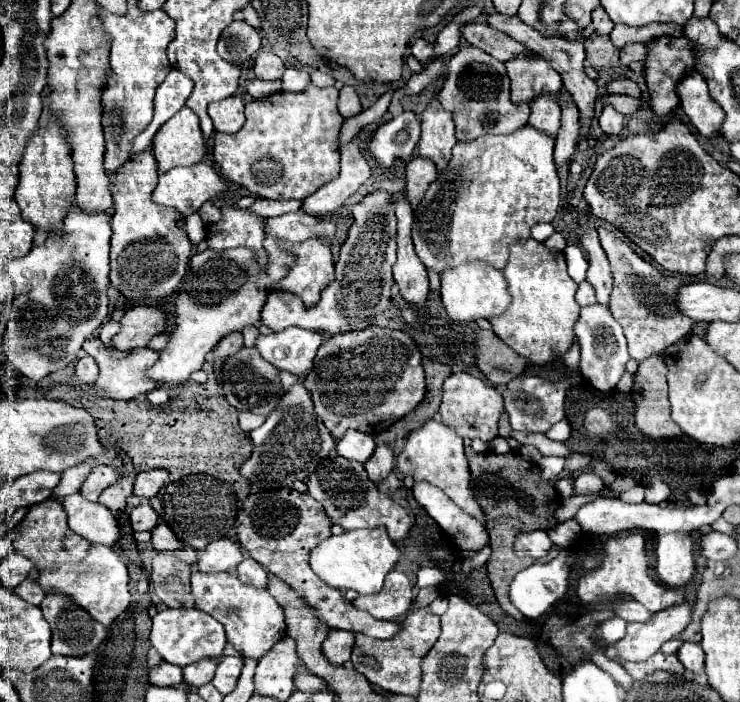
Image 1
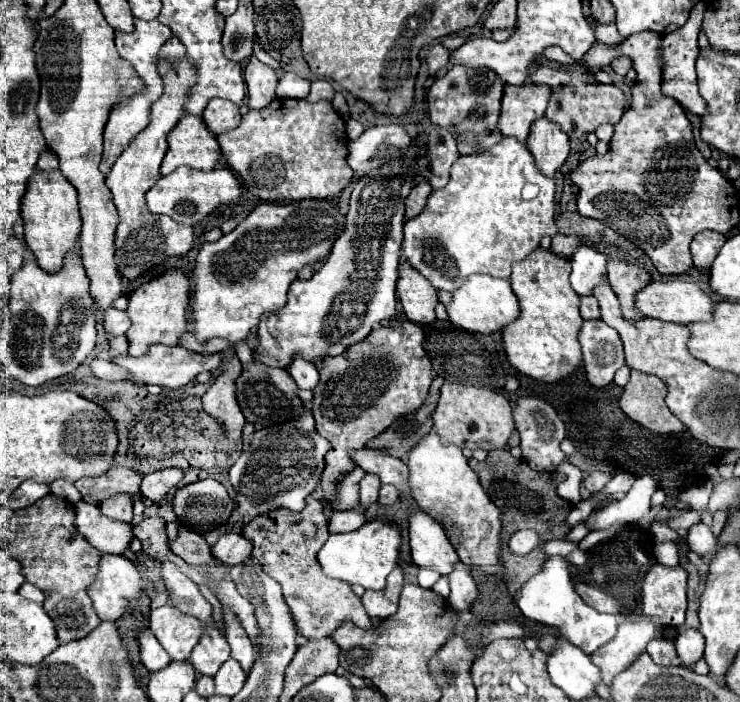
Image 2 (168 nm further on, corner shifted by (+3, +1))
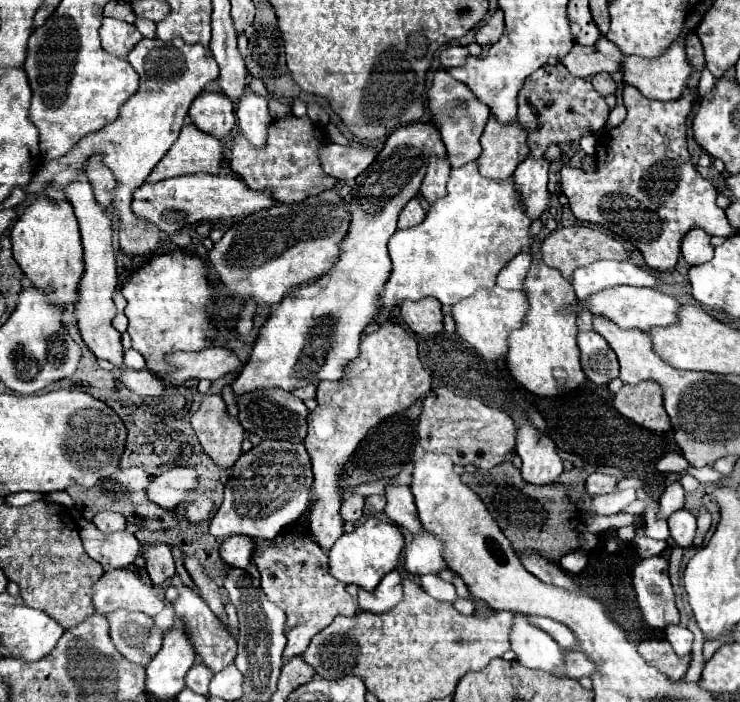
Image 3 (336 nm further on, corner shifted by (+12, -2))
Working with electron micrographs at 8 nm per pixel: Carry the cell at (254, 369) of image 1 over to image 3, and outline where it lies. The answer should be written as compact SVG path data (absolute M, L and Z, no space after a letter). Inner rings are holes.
M274 387L274 389L258 389L258 391L252 391L252 393L238 395L236 397L236 405L238 405L238 421L240 421L240 425L246 431L258 435L260 439L302 441L304 435L306 435L308 409L290 391L284 391L280 387Z

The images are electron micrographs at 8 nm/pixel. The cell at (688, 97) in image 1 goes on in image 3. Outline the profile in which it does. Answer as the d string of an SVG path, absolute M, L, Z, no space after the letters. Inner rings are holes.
M684 23L678 39L672 43L672 47L668 47L668 51L664 51L660 57L652 57L652 59L646 59L646 57L624 57L622 65L622 73L624 73L624 81L628 85L634 85L636 89L642 91L642 95L646 95L648 99L656 99L656 101L676 101L680 99L686 91L688 91L688 81L694 73L694 67L688 63L688 57L686 57L686 49L684 49L684 43L686 43L686 37L692 29Z

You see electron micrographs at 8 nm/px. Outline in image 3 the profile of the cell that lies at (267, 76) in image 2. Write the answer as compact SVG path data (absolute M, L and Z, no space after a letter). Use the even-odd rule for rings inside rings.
M246 91L236 103L236 119L238 119L238 129L246 135L246 139L254 147L262 147L268 123L272 123L266 97Z

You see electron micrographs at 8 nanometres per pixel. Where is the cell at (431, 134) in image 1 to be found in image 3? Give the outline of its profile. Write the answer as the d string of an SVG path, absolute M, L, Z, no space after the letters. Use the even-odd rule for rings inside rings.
M430 155L428 171L426 171L426 177L424 177L422 187L420 187L420 193L424 195L424 199L428 203L446 195L448 175L450 175L450 163L444 157Z

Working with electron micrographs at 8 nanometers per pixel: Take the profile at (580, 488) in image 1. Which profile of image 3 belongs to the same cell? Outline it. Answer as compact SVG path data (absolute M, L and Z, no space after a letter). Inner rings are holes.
M590 473L584 487L590 495L602 495L602 493L612 493L616 487L616 481L618 481L618 477L614 477L614 475Z

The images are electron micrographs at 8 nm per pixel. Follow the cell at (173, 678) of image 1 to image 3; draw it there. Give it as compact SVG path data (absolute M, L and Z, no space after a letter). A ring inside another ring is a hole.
M114 611L108 615L108 621L112 643L128 661L146 667L156 651L160 651L162 639L156 635L156 627L152 627L148 615Z

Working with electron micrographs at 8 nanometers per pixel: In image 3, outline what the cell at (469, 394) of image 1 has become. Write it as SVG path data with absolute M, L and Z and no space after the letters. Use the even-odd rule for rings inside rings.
M440 387L424 399L424 409L418 421L418 437L424 451L446 453L454 465L476 465L480 469L492 469L502 463L514 449L514 421L500 409L488 407L474 397L454 395L450 389Z

